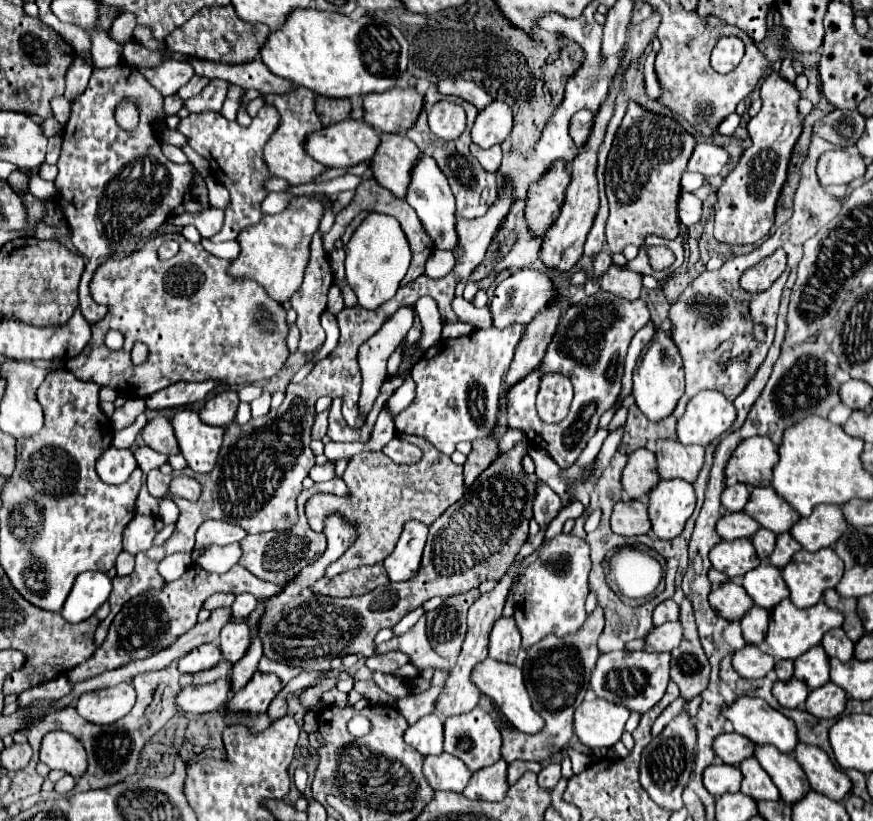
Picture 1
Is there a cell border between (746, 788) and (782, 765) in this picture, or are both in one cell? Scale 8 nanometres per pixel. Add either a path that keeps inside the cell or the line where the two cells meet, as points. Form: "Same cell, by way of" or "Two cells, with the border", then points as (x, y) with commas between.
Two cells, with the border (754, 757), (759, 760), (761, 766), (773, 779), (775, 786), (779, 789), (780, 799)

